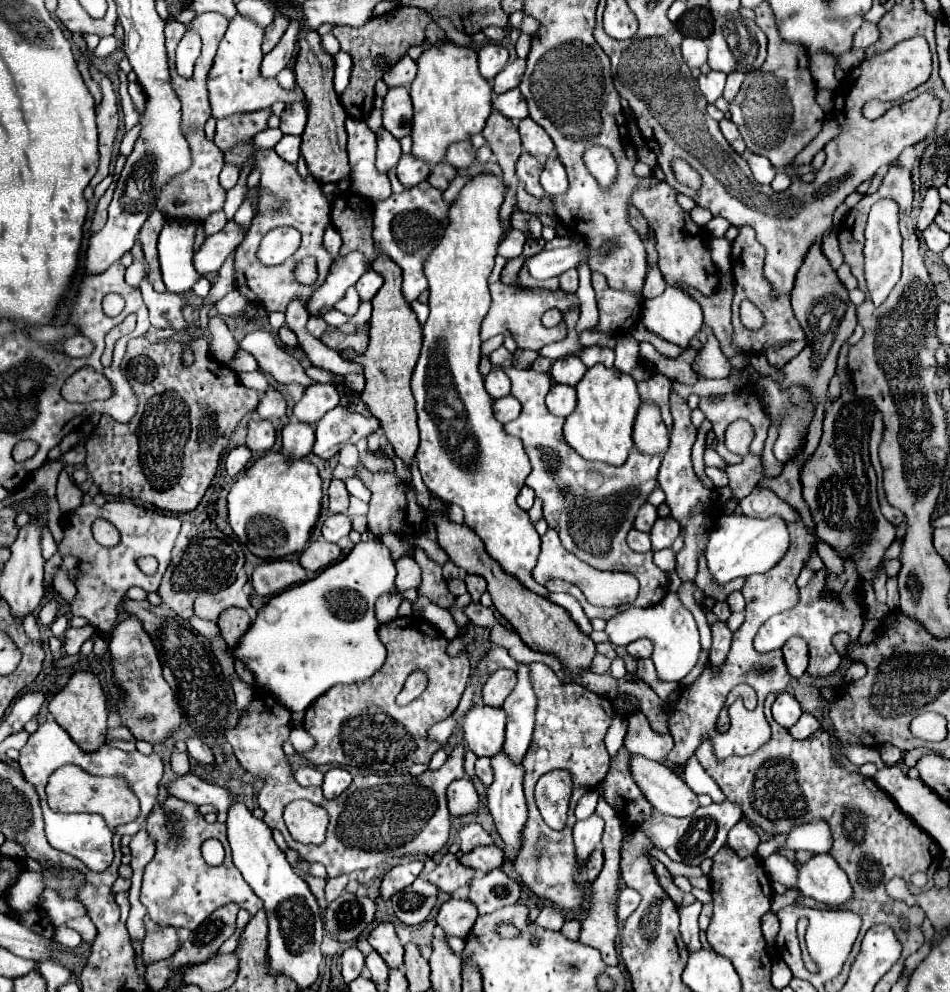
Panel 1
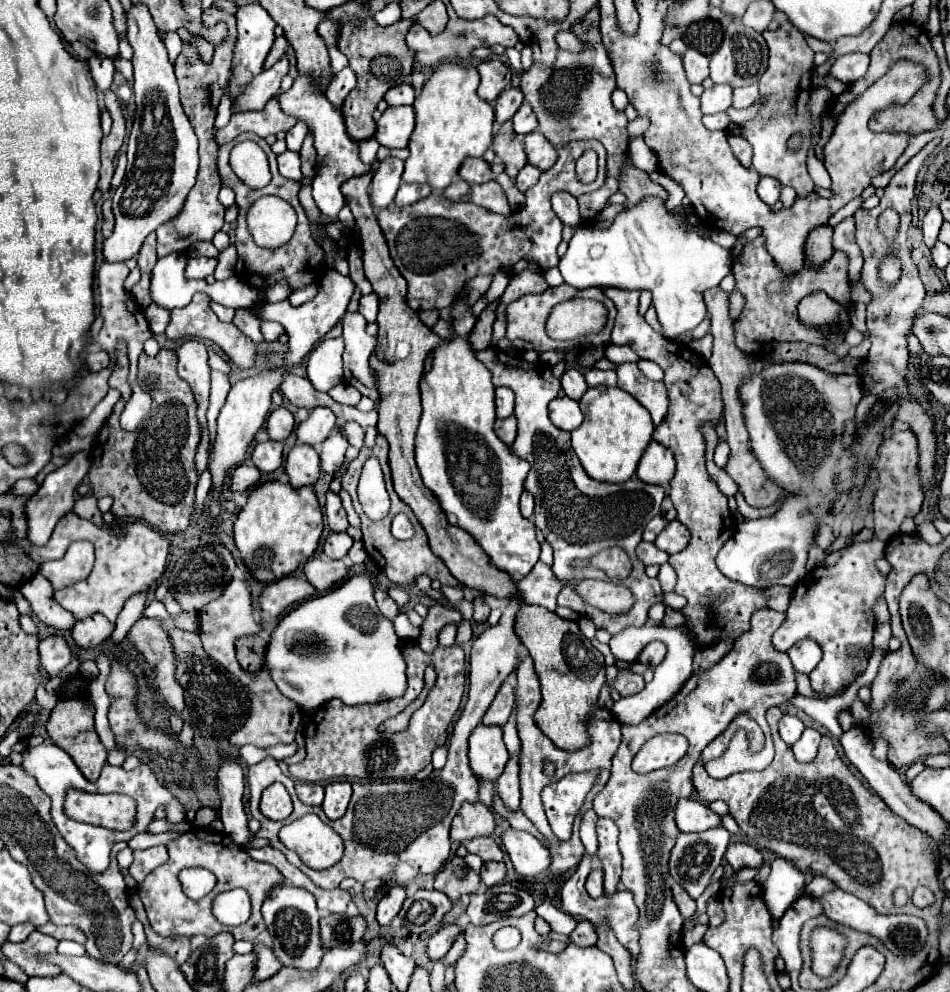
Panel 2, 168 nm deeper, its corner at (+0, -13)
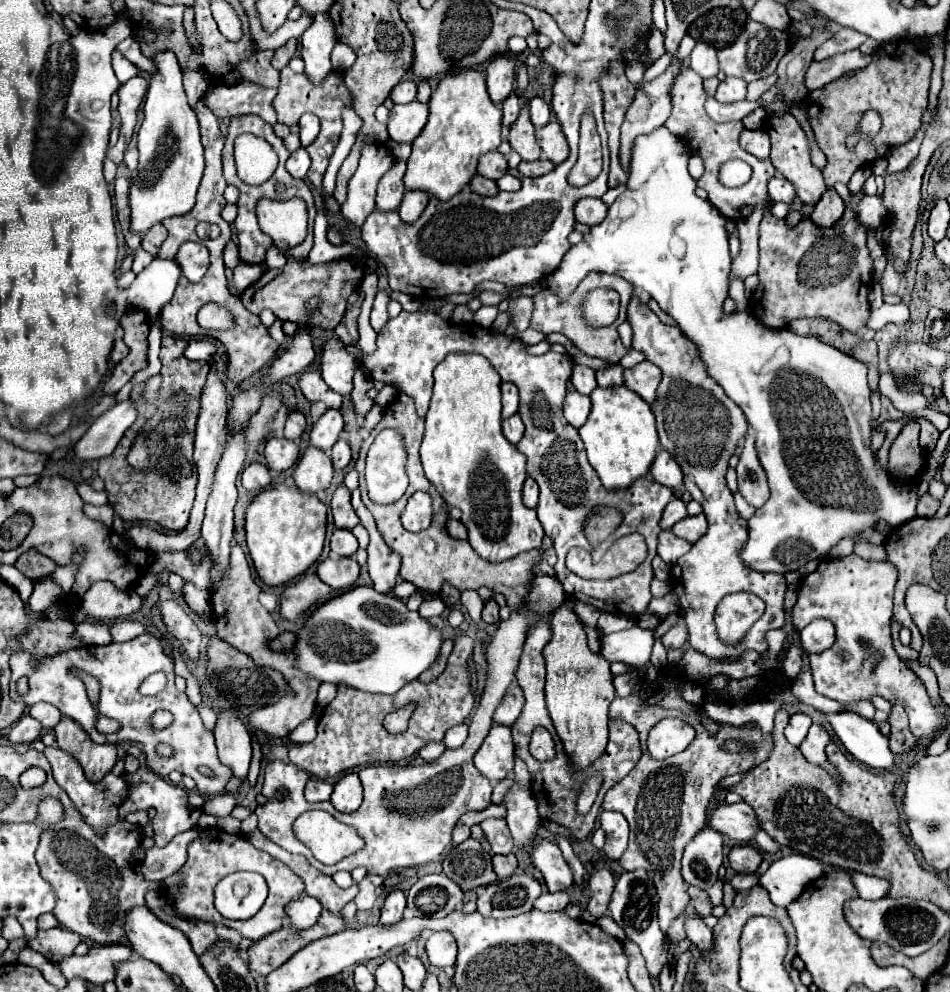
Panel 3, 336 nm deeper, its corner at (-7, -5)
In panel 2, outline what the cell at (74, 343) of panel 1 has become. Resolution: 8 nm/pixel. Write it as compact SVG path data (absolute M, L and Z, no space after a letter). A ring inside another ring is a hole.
M101 350L101 352L89 352L85 356L85 362L87 362L89 370L99 372L99 370L103 370L103 368L107 368L111 364L111 358L109 358L109 354L105 350Z

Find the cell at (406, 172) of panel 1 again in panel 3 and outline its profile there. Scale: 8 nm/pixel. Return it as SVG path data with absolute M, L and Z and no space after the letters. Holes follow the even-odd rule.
M408 190L404 194L404 200L402 200L400 208L398 208L400 218L404 222L414 222L422 214L426 204L428 204L428 194L424 194L422 190Z

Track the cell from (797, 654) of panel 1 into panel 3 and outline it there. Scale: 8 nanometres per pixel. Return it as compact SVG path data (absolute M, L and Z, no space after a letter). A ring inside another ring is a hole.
M820 618L816 622L810 622L802 632L800 632L800 642L802 642L802 648L808 652L808 654L818 654L818 652L824 652L828 650L832 644L834 644L834 626L832 622Z

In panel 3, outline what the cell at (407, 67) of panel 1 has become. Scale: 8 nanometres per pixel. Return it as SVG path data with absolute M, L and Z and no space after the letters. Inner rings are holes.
M414 80L400 82L400 84L392 90L390 98L392 98L394 104L408 104L408 102L416 100L416 82L414 82Z

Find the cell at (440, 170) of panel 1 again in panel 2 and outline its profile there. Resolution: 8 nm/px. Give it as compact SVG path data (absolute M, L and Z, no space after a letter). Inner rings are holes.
M461 178L453 180L453 184L443 190L443 194L445 194L447 198L451 198L453 202L467 202L467 200L469 200L469 192L471 192L469 182L465 182L465 180L461 180Z

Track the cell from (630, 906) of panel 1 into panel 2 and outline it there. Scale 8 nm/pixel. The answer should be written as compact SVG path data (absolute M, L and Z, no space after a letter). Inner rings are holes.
M585 854L577 872L563 884L561 888L561 910L571 914L571 916L581 916L583 920L589 920L593 924L597 924L597 920L605 920L609 924L609 928L615 932L617 940L631 952L633 958L637 958L639 954L639 934L637 934L637 918L639 918L639 910L633 902L633 894L629 890L617 891L612 896L605 895L593 899L589 898L587 890L585 890L585 876L591 872L591 856Z

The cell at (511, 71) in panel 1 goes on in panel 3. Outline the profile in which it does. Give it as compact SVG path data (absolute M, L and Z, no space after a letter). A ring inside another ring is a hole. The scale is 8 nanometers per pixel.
M512 92L504 104L502 104L502 112L504 112L504 126L510 126L516 118L518 118L518 112L520 112L520 98L516 96L516 92Z

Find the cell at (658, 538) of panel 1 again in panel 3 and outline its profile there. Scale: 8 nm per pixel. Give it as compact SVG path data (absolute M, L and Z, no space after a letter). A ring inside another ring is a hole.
M696 514L696 516L686 516L682 518L680 522L676 522L672 526L672 532L678 536L678 538L684 538L688 540L690 544L694 544L700 536L704 536L706 532L706 516L704 514Z

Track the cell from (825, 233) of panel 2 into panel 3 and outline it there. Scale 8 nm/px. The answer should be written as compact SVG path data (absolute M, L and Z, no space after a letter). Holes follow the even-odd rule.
M834 188L826 190L826 194L818 200L814 212L810 214L810 220L820 226L820 228L832 228L844 214L844 202L842 198L836 194Z

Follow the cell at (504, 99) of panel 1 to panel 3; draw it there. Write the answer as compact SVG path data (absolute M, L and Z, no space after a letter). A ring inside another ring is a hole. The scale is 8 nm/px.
M532 98L530 100L530 120L536 128L544 126L550 118L550 106L542 98Z

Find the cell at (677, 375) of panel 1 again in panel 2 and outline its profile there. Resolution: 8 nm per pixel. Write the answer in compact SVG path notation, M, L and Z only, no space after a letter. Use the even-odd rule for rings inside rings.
M611 344L611 346L607 348L605 358L609 358L609 360L611 360L611 362L615 362L615 364L623 364L623 362L637 362L637 360L639 360L639 358L637 358L637 354L633 354L633 350L629 350L629 346L615 346L615 344Z

